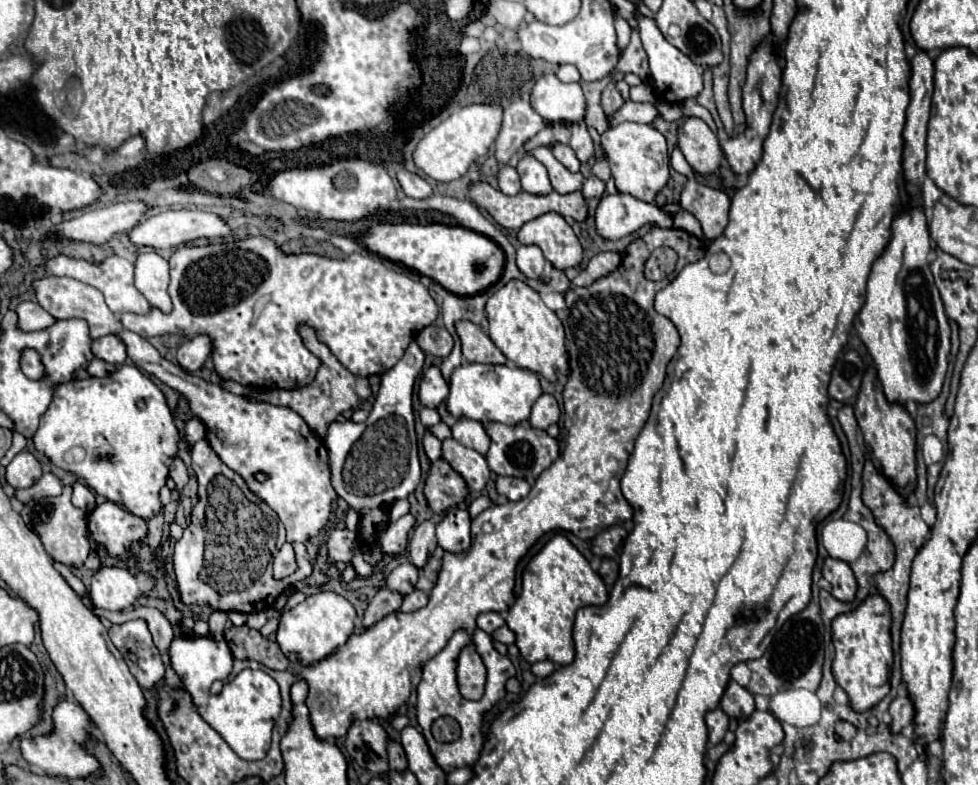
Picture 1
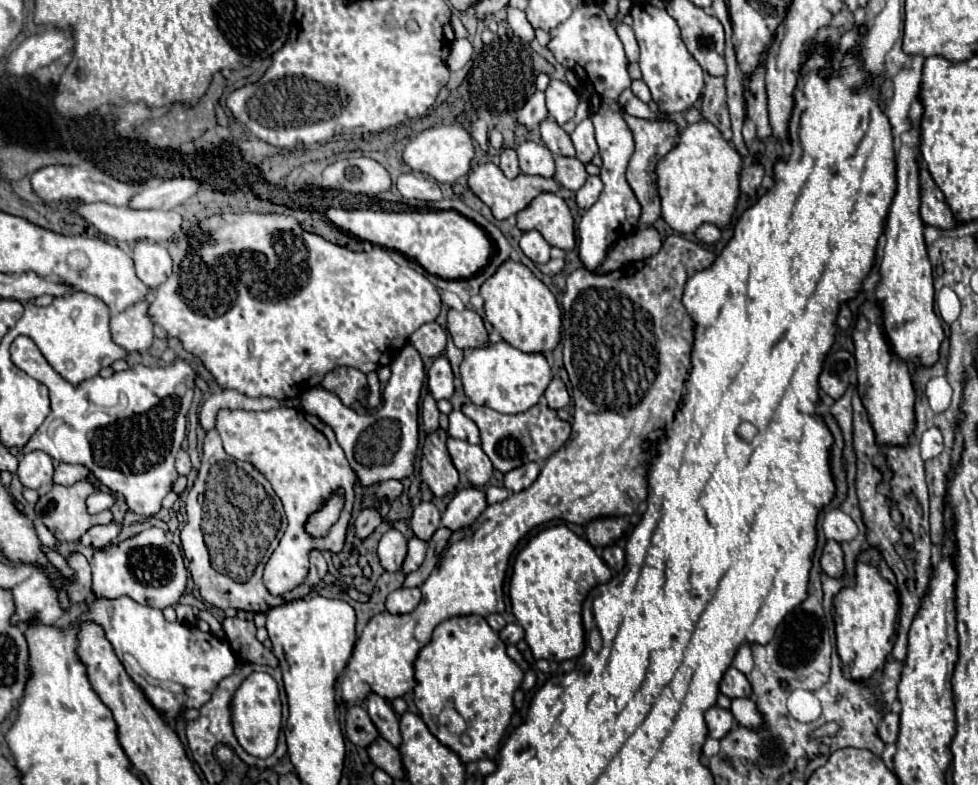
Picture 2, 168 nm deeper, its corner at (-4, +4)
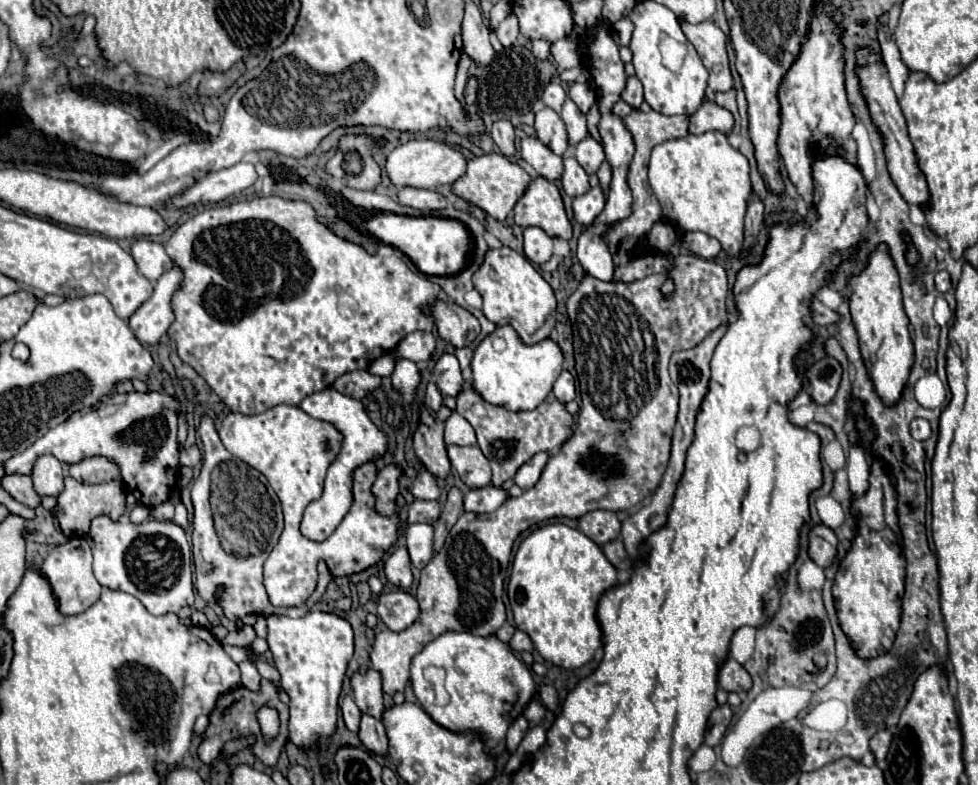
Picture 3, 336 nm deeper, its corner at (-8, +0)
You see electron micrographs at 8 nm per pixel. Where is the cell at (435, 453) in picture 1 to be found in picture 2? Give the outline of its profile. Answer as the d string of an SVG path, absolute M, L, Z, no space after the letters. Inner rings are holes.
M431 395L425 397L421 415L423 415L423 425L425 425L427 433L433 433L435 429L439 429L439 409L437 409L437 403Z

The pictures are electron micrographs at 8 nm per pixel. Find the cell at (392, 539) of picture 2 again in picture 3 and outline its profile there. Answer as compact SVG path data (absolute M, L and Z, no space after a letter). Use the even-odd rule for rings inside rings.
M397 547L389 559L385 561L385 577L391 585L407 589L413 583L413 573L411 573L411 559L405 547Z

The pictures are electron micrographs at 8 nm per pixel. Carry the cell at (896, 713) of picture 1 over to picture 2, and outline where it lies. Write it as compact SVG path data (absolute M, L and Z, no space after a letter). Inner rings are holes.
M887 713L885 717L883 717L883 725L879 727L879 737L887 743L887 745L891 745L891 743L895 743L897 741L897 735L899 735L899 715L897 713Z

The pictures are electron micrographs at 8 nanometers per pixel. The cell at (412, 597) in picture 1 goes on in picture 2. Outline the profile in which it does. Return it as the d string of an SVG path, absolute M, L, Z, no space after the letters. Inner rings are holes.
M413 587L413 589L397 589L393 593L389 593L387 597L387 611L389 613L411 613L421 601L421 589Z

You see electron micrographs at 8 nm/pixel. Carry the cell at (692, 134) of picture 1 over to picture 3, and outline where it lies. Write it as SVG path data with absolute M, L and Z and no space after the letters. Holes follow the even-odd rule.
M719 131L685 135L659 143L651 151L649 185L657 195L663 219L681 231L703 231L715 237L727 255L737 255L743 245L743 217L751 197L749 163L743 153L733 149Z

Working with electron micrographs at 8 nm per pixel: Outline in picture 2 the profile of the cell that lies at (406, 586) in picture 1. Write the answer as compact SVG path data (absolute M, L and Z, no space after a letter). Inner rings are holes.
M413 537L413 539L409 541L409 553L407 553L407 557L405 557L405 561L403 561L403 567L401 567L401 571L403 571L405 575L409 575L409 573L413 573L415 569L419 569L419 565L421 565L423 559L425 559L425 549L427 549L425 541L421 541L421 539L417 539L417 537Z

